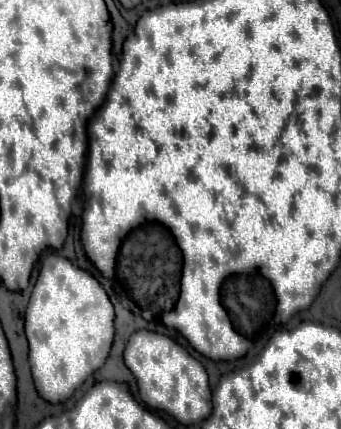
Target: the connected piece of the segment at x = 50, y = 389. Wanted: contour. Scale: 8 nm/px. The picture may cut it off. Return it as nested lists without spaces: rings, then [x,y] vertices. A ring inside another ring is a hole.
[[[50,251],[41,263],[37,283],[25,311],[29,367],[35,389],[49,403],[67,401],[107,359],[113,343],[113,305],[101,283]]]

